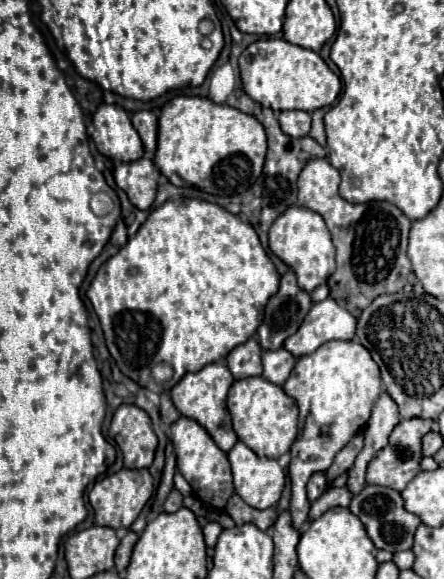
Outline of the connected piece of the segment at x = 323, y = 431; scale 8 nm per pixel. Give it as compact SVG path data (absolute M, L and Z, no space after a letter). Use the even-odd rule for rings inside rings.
M330 340L322 344L318 350L312 354L300 356L296 360L294 370L290 372L290 378L284 382L284 392L292 396L300 408L300 424L298 424L298 438L292 444L292 460L290 460L290 478L292 478L292 502L290 502L290 512L292 512L292 522L294 528L300 530L308 522L308 512L310 512L310 500L306 496L306 482L314 472L326 472L328 466L332 464L334 456L348 444L348 440L366 426L372 406L376 404L380 392L382 392L382 380L380 380L380 370L378 364L372 360L372 354L356 340Z

